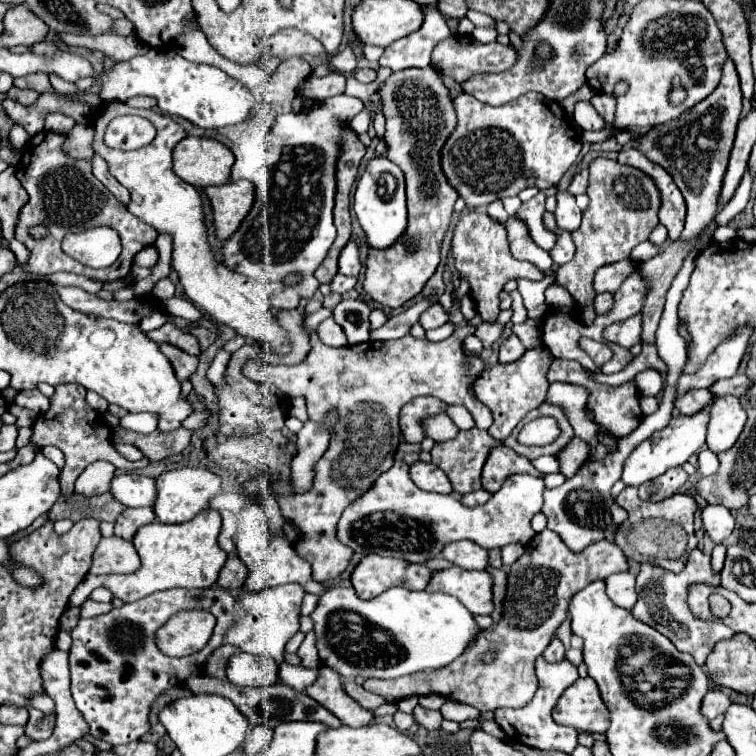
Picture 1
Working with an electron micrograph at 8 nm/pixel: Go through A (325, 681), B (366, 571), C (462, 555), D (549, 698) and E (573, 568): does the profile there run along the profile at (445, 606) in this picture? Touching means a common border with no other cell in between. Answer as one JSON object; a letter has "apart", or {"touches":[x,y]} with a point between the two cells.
{"A":{"touches":[334,670]},"B":{"touches":[384,591]},"C":"apart","D":"apart","E":{"touches":[456,657]}}

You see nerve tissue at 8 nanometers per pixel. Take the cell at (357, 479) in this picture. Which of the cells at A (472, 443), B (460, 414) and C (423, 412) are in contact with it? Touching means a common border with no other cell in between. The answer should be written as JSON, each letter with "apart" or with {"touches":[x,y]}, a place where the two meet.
{"A":{"touches":[481,428]},"B":{"touches":[467,409]},"C":{"touches":[418,397]}}

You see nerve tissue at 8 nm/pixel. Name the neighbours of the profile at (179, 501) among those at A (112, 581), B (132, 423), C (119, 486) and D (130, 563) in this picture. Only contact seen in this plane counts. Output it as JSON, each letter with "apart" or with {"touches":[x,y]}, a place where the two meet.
{"A":{"touches":[182,522]},"B":"apart","C":{"touches":[156,493]},"D":"apart"}

